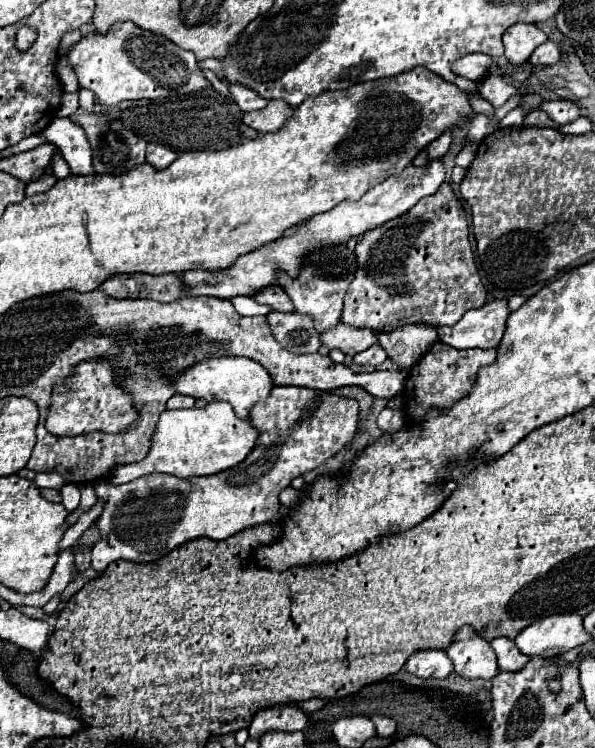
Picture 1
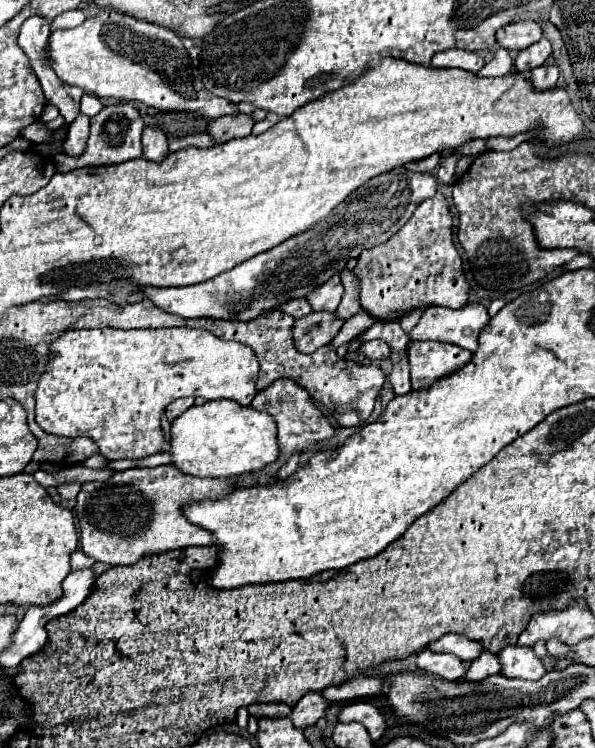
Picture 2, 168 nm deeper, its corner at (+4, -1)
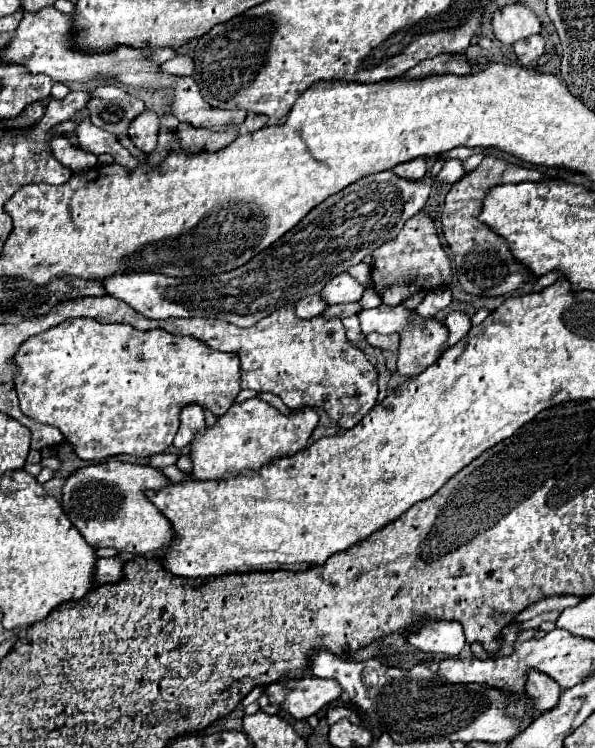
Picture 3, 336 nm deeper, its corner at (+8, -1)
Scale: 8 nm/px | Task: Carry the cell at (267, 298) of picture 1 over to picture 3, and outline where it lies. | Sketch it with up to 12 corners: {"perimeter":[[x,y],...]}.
{"perimeter":[[308,295],[296,303],[296,315],[310,319],[328,307],[322,295]]}

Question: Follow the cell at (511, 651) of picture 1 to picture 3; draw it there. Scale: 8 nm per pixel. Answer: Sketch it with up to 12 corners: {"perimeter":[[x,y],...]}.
{"perimeter":[[540,671],[528,673],[526,691],[534,709],[550,711],[560,699],[558,683]]}

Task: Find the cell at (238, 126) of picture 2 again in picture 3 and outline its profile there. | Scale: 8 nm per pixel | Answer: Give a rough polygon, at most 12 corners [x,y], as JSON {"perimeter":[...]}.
{"perimeter":[[180,123],[180,149],[218,151],[236,139],[236,131],[196,129]]}

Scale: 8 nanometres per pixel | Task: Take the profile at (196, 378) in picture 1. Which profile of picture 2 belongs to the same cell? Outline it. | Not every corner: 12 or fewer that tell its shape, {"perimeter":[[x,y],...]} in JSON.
{"perimeter":[[206,329],[66,331],[36,423],[168,451],[180,397],[250,405],[258,361]]}

